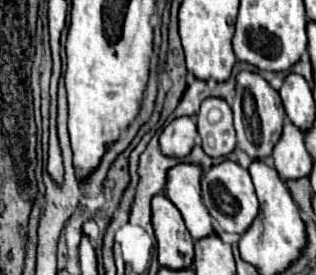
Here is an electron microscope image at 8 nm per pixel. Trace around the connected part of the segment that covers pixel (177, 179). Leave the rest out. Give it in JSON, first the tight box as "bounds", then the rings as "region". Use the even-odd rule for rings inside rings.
{"bounds":[163,163,213,241],"region":[[[177,163],[167,171],[167,183],[163,193],[179,209],[185,219],[187,231],[195,241],[213,233],[211,215],[201,201],[201,165]]]}

